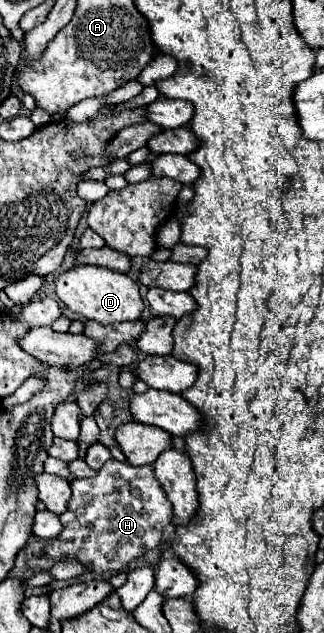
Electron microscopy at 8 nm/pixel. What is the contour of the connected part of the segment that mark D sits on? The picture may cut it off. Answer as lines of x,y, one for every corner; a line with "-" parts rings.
79,265
55,279
57,297
77,315
97,321
101,325
137,321
143,311
143,301
139,297
139,287
125,273
117,273
111,269
95,267
95,265

